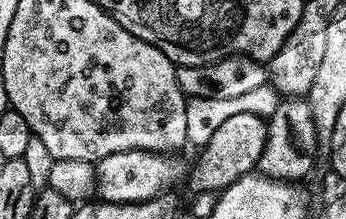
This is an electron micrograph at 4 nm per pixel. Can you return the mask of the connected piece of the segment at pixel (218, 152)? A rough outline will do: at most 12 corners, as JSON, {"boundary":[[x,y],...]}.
{"boundary":[[235,113],[205,140],[191,192],[251,174],[268,141],[259,113]]}

